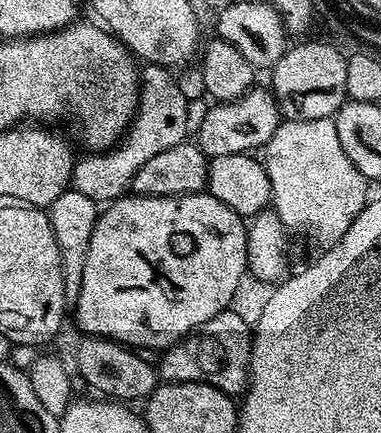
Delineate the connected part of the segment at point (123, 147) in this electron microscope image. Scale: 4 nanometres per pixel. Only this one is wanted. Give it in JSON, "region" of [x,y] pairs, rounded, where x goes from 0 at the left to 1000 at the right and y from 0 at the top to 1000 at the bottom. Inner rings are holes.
{"region":[[[388,145],[373,155],[365,178],[370,182],[370,212],[362,226],[360,261],[352,263],[339,296],[331,300],[328,321],[320,321],[304,339],[226,353],[228,360],[215,367],[210,363],[192,381],[184,432],[218,446],[218,453],[249,462],[257,471],[281,471],[320,455],[341,436],[352,402],[365,397],[365,390],[375,388],[375,381],[386,379],[386,372],[396,370],[409,353],[488,326],[491,300],[496,296],[499,303],[501,296],[501,282],[496,291],[499,238],[475,212],[467,178],[441,155]]]}

